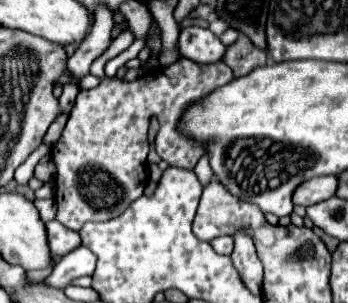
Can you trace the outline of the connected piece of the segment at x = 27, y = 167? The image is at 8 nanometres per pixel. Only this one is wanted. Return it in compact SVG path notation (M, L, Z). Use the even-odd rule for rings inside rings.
M38 146L38 150L34 150L30 156L28 156L28 160L22 164L22 166L18 166L16 168L16 182L20 184L20 186L24 186L24 184L28 184L28 180L34 176L34 166L38 164L38 160L42 158L42 156L46 156L48 154L48 146Z

